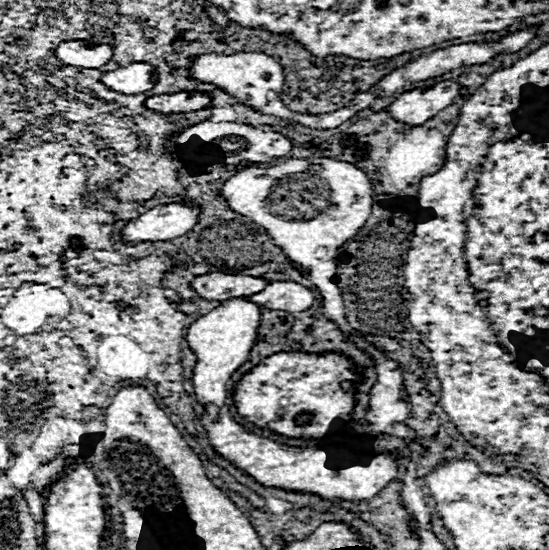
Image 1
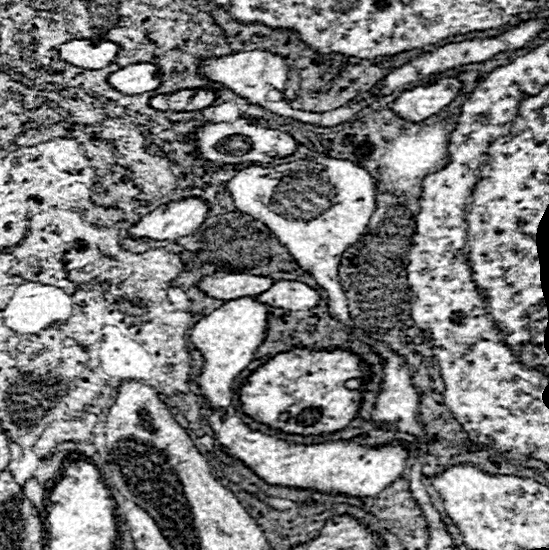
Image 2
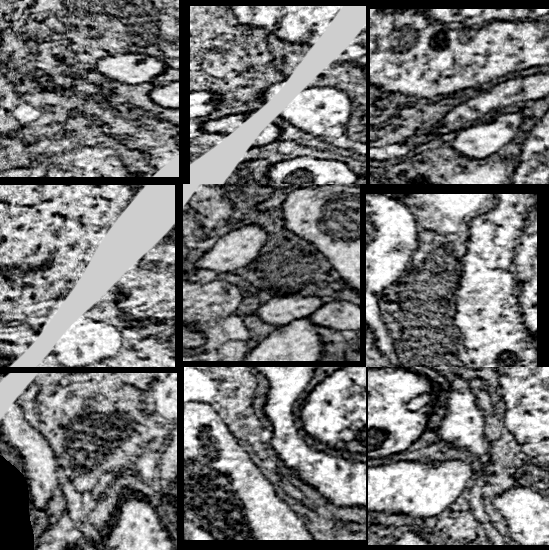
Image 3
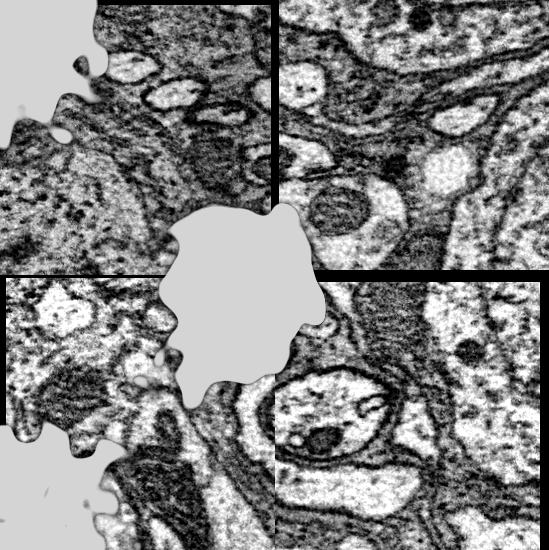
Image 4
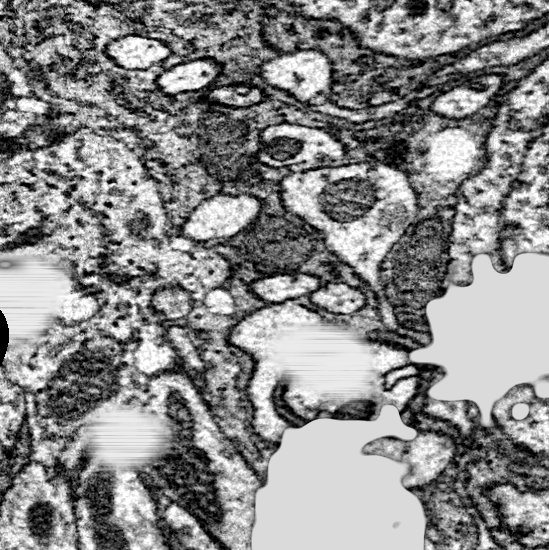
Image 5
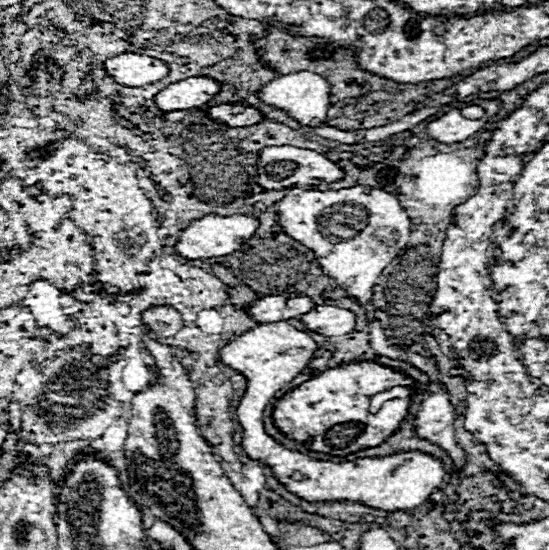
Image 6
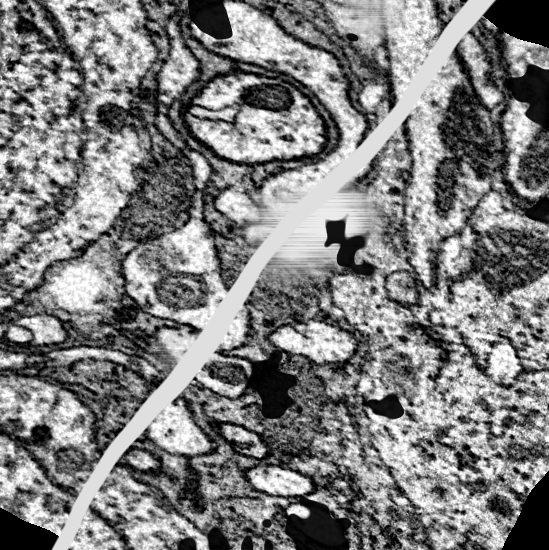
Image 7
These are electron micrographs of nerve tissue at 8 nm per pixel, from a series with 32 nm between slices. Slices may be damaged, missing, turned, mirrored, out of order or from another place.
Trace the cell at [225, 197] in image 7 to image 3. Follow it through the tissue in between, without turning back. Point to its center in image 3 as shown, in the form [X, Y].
[343, 316]

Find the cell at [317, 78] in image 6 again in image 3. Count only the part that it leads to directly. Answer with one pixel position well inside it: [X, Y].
[315, 110]

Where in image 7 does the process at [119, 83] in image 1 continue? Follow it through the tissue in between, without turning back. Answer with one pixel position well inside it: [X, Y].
[274, 479]

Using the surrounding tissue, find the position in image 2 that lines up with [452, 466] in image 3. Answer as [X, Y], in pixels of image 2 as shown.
[393, 445]

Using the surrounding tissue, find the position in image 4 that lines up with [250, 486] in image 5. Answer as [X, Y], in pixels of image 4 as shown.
[235, 502]

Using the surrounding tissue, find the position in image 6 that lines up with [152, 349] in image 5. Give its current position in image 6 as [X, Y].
[139, 368]

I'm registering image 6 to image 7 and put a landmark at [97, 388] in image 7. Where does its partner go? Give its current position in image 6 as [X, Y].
[380, 96]

